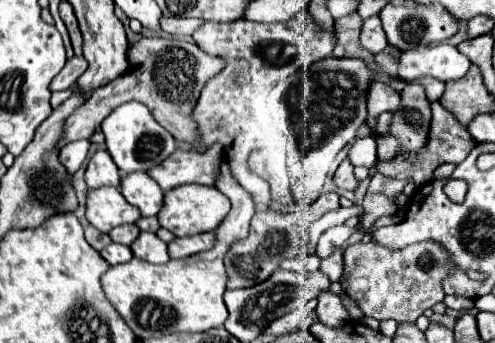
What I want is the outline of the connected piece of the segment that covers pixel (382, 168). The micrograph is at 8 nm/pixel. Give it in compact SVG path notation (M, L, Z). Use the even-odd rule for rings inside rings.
M434 101L432 103L432 125L430 125L430 137L428 137L428 143L426 147L414 155L414 157L408 157L408 159L394 159L394 161L378 161L376 163L376 171L386 175L386 177L392 177L392 179L412 179L416 185L422 185L426 181L432 181L432 173L438 165L442 163L460 163L466 159L466 155L472 151L474 147L474 139L470 137L470 133L466 129L462 129L462 125L458 125L458 119L446 111L440 101Z

